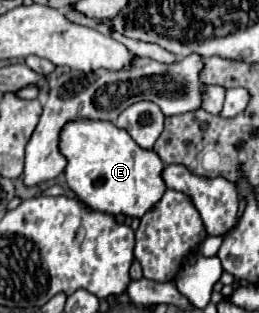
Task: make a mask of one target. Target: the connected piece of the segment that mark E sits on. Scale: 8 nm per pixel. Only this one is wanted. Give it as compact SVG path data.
M83 120L83 122L69 122L63 128L61 140L59 140L59 150L67 158L67 168L65 168L65 178L69 188L93 210L105 212L111 216L123 214L127 218L143 218L149 210L157 206L157 202L163 198L167 186L163 180L163 170L165 162L155 154L153 150L141 148L127 130L117 128L113 122L95 122L95 120Z

